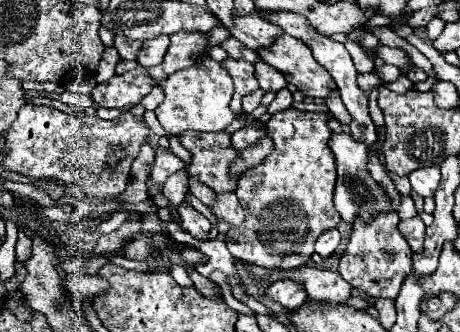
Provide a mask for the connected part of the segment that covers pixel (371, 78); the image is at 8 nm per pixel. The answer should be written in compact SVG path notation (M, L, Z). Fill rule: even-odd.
M371 70L371 72L367 72L367 74L357 74L357 82L359 82L359 88L361 88L365 94L371 94L371 90L381 84L381 78L377 76L375 70Z

